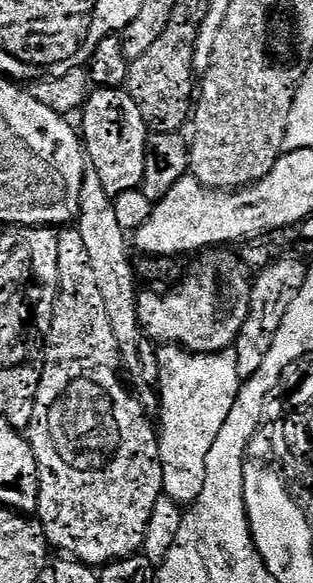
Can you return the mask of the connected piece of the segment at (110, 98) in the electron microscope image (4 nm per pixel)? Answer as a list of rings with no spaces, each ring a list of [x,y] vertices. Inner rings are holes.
[[[96,88],[86,96],[80,110],[81,135],[90,167],[85,177],[91,185],[99,182],[110,195],[138,190],[143,184],[143,170],[147,164],[148,130],[135,129],[136,118],[121,109],[119,94],[114,88]]]

